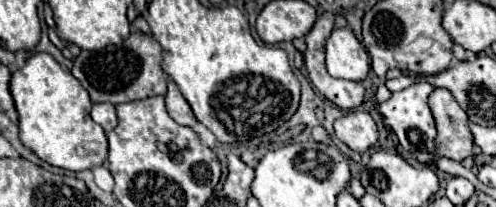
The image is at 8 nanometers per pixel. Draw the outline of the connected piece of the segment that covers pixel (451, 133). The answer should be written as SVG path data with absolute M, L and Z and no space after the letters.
M434 89L430 95L432 115L436 119L436 147L432 151L417 151L416 159L420 163L434 163L440 157L462 161L472 155L474 137L468 129L468 117L460 105L446 93L446 89Z

